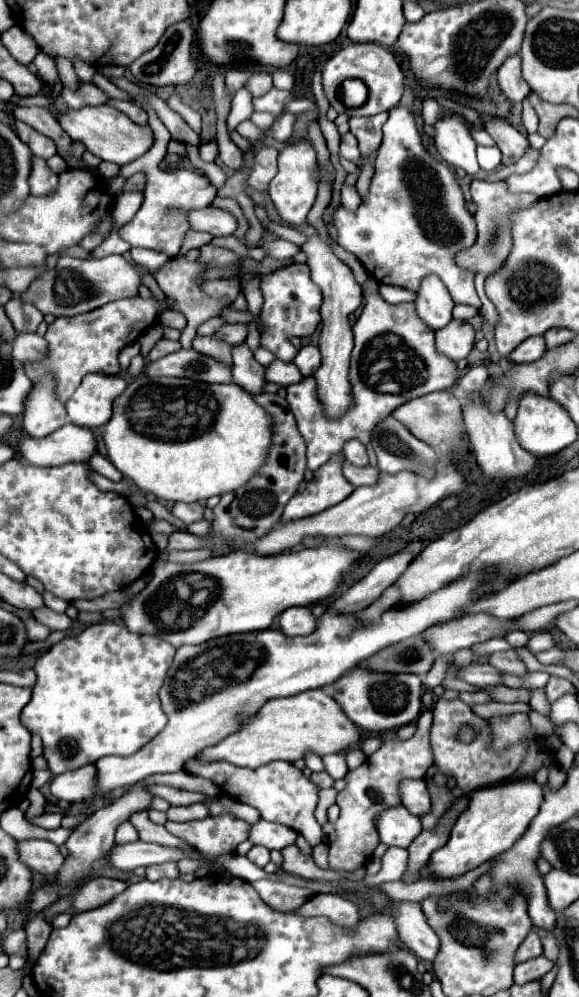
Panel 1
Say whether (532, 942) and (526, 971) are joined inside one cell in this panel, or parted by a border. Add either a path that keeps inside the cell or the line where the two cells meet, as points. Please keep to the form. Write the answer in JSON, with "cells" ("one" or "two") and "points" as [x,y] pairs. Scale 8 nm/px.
{"cells":"two","points":[[518,963],[524,962],[525,960],[530,960],[531,958],[538,958],[539,956],[543,955]]}

